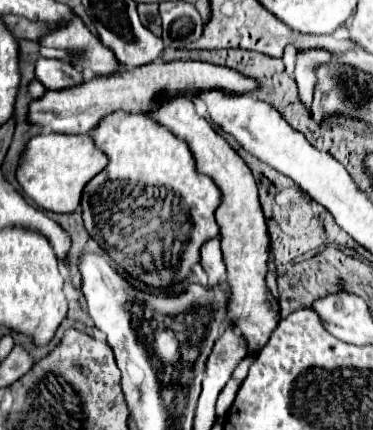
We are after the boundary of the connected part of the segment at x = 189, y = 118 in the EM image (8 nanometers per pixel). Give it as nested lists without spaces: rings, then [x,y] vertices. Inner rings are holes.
[[[176,96],[158,104],[150,112],[156,122],[172,130],[178,138],[186,140],[194,158],[198,172],[208,174],[222,190],[222,204],[216,210],[216,220],[222,230],[222,254],[228,268],[230,286],[230,322],[236,324],[242,338],[248,344],[248,354],[258,352],[268,342],[270,334],[278,324],[278,306],[266,288],[266,268],[268,268],[268,230],[258,200],[258,188],[246,162],[230,148],[230,144],[212,128],[206,118],[200,118],[194,104],[186,96]]]

